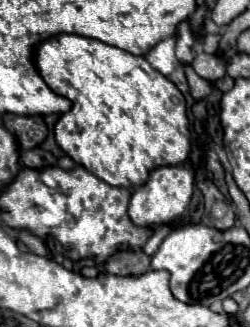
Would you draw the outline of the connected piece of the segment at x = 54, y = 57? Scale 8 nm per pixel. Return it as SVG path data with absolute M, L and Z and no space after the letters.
M59 34L35 50L37 68L47 86L73 102L73 108L55 124L55 140L61 150L103 182L133 190L143 186L151 170L161 166L179 166L189 160L191 132L181 90L161 72L157 72L143 56L133 56L121 48L103 44L77 34Z

